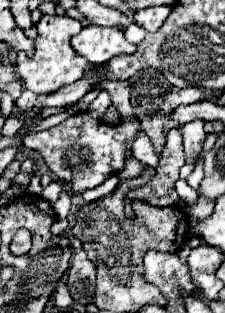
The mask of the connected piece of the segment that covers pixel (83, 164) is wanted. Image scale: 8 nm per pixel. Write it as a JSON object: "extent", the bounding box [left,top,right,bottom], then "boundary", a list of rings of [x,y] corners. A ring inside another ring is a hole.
{"extent":[24,111,140,195],"boundary":[[[84,111],[84,115],[76,113],[56,127],[30,133],[24,139],[24,147],[36,149],[42,155],[48,169],[56,175],[58,181],[64,183],[64,189],[70,195],[80,195],[86,189],[102,185],[108,177],[124,169],[126,157],[132,155],[132,141],[136,139],[138,133],[140,133],[140,121],[136,117],[120,117],[120,121],[112,125],[110,133],[108,123],[92,119]]]}

